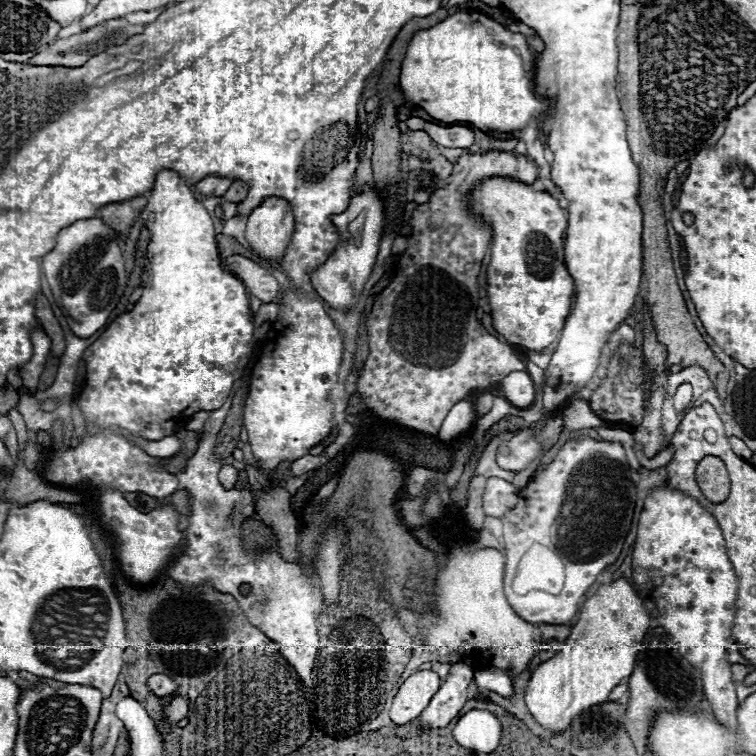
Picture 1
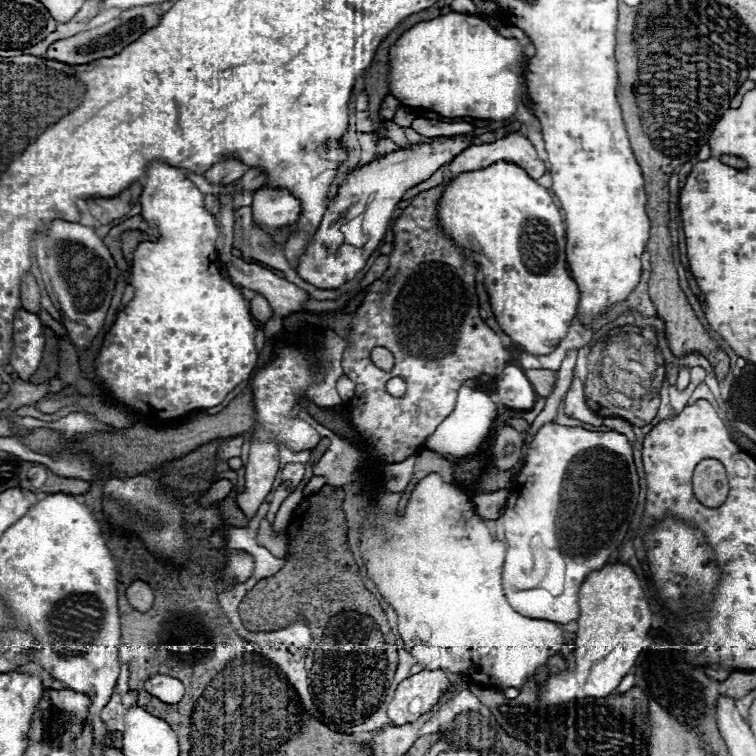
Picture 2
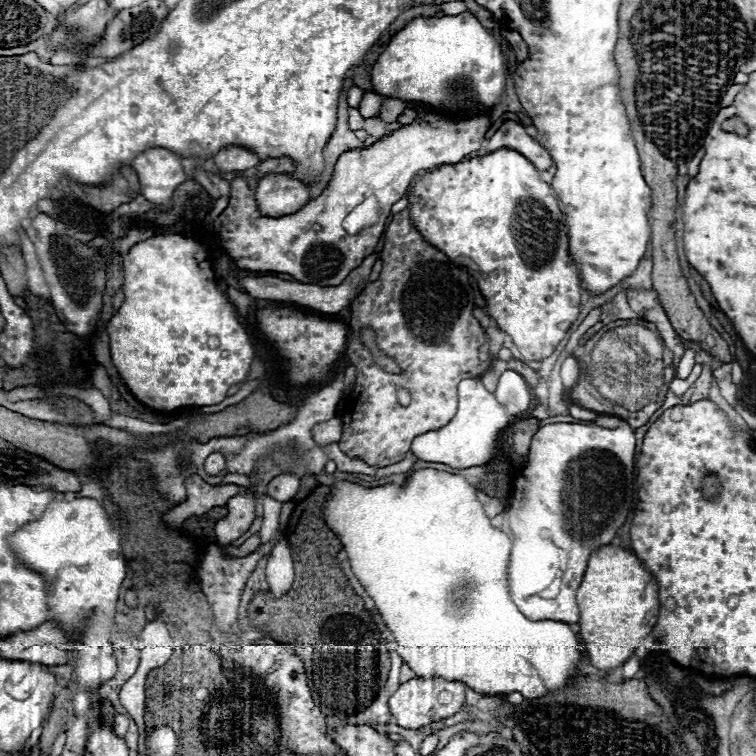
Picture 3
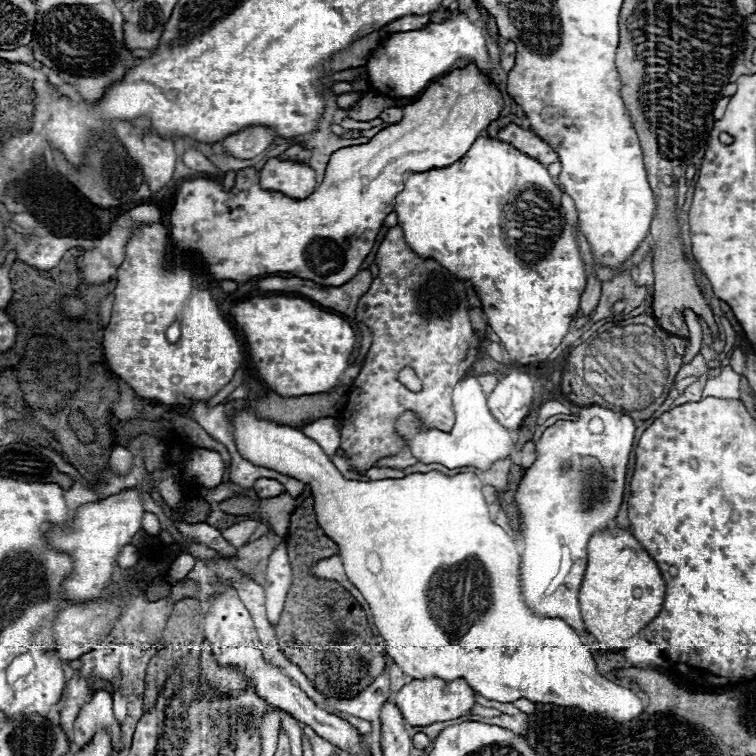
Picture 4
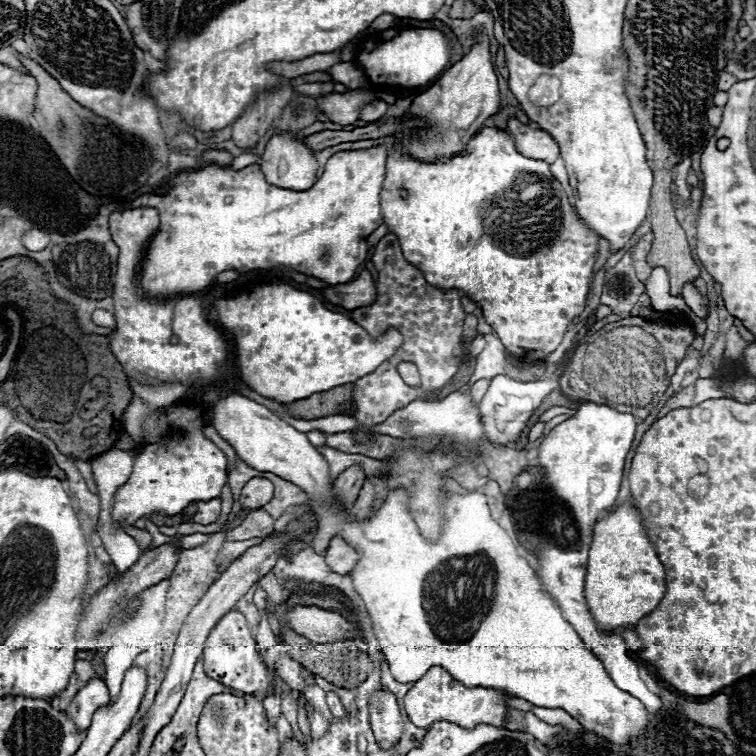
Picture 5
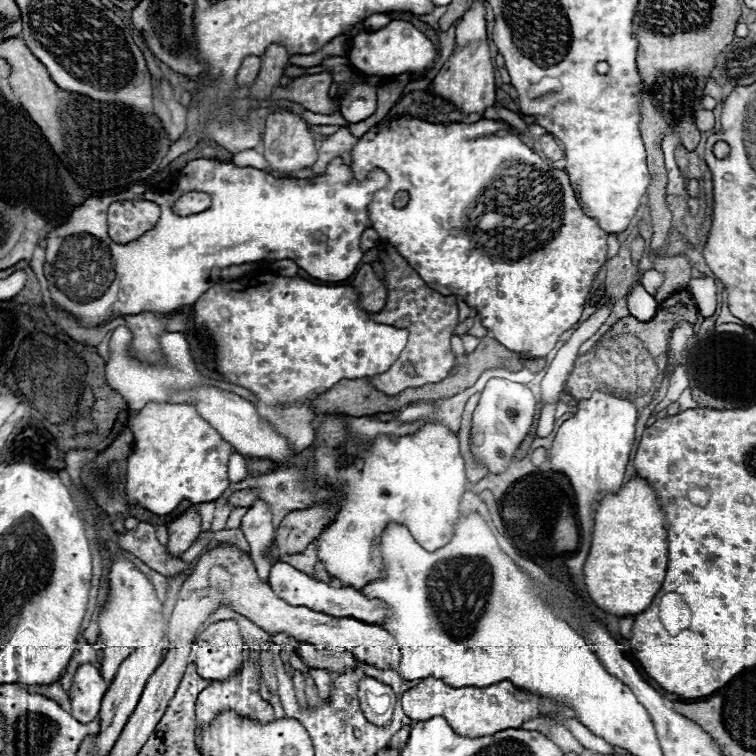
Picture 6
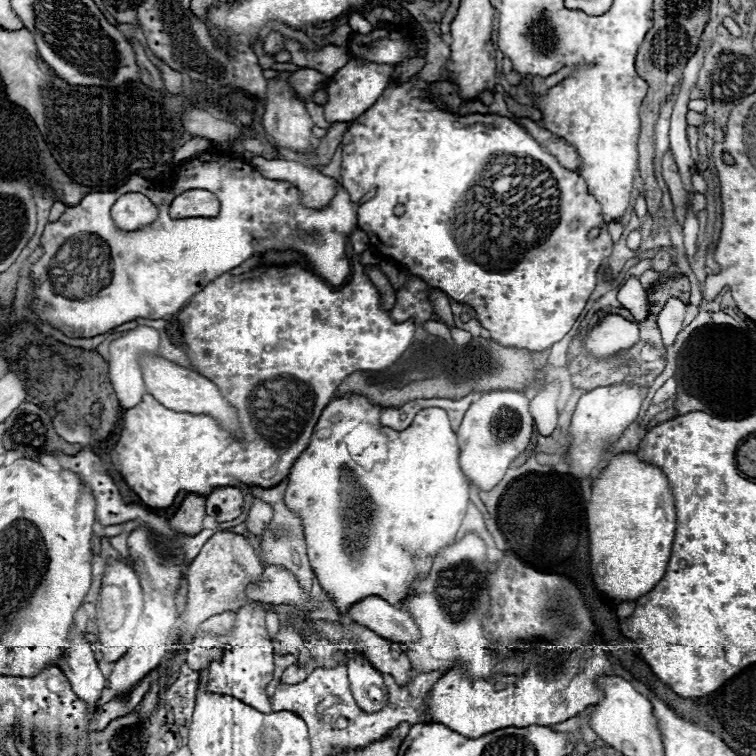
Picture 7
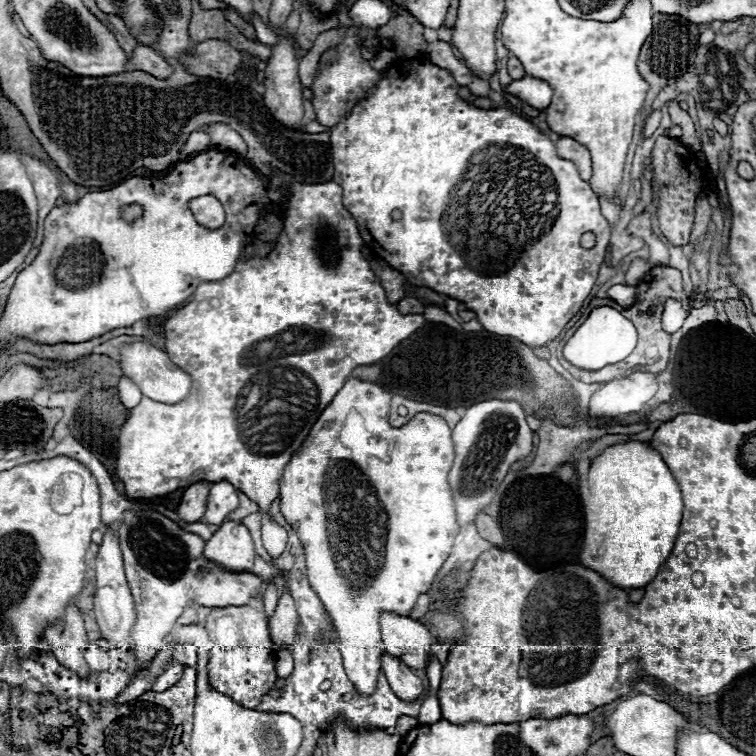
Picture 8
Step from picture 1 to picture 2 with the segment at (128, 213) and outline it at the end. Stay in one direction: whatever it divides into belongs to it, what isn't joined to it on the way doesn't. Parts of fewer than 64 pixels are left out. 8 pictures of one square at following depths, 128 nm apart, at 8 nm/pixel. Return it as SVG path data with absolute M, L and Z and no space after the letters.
M134 182L124 192L120 192L118 196L112 196L112 198L86 198L86 204L88 204L88 210L94 214L96 220L100 220L102 224L108 224L108 222L128 214L130 208L138 202L140 192L142 192L142 184Z

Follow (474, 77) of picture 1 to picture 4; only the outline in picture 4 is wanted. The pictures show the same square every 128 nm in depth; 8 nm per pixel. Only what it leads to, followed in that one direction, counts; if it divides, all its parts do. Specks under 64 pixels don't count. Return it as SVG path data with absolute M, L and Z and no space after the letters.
M458 14L446 22L440 22L440 24L426 24L424 28L420 30L410 30L410 32L396 32L392 34L390 38L382 40L382 44L372 52L366 68L368 68L368 76L370 76L370 84L374 90L378 90L380 94L386 94L386 96L416 96L420 94L428 84L432 84L434 80L438 80L444 72L448 72L456 60L468 60L468 62L474 62L484 74L490 74L490 68L492 68L492 62L488 58L488 52L486 52L486 42L484 42L484 32L478 24L472 24L466 14Z

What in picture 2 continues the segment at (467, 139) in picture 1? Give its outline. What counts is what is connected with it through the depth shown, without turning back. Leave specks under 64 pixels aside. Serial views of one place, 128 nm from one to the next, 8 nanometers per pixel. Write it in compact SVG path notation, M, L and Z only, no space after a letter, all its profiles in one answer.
M416 118L412 122L412 128L428 138L436 138L436 136L460 136L460 134L472 134L474 128L468 122L454 122L454 124L446 124L446 122L438 122L438 120L426 120L426 118Z

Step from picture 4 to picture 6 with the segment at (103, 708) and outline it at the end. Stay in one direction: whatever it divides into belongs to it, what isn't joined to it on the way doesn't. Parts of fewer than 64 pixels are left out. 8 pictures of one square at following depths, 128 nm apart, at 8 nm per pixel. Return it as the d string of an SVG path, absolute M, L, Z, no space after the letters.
M80 664L74 672L70 688L72 716L82 724L92 722L100 712L100 704L106 690L108 682L102 678L98 668L94 664Z

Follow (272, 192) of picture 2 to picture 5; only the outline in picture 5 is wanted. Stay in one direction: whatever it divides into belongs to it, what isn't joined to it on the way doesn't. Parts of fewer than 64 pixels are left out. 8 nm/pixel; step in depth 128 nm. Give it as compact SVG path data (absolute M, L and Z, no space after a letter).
M294 132L274 134L260 158L266 180L278 188L306 190L316 180L318 160Z

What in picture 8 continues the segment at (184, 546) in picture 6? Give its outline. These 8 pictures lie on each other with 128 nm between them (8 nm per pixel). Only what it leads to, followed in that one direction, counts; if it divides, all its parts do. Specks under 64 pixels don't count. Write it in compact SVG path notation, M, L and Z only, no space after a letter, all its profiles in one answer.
M194 482L184 490L182 502L178 506L180 518L186 522L198 522L206 512L206 498L210 492L210 482Z

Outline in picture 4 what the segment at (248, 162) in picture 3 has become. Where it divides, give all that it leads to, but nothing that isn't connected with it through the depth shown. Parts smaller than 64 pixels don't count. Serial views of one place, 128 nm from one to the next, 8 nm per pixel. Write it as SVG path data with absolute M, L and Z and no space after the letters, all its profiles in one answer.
M248 126L224 140L224 150L236 158L254 158L262 154L274 140L274 130L268 126Z

